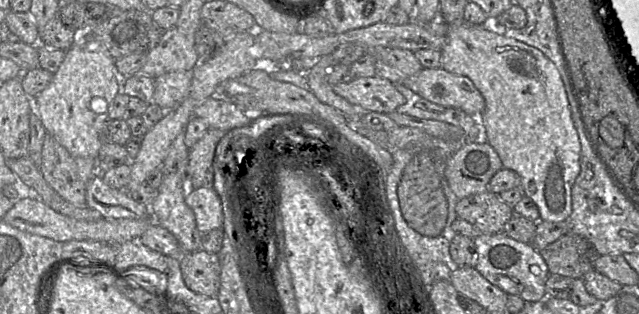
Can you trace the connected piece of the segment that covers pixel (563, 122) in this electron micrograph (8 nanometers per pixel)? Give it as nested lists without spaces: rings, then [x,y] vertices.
[[[492,22],[449,23],[445,38],[441,68],[468,77],[485,99],[485,109],[478,117],[483,139],[498,153],[503,167],[520,176],[523,194],[538,207],[540,220],[567,220],[572,213],[572,187],[580,173],[581,143],[572,121],[565,86],[555,64],[539,49],[497,33]]]

